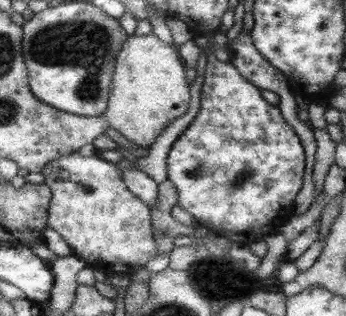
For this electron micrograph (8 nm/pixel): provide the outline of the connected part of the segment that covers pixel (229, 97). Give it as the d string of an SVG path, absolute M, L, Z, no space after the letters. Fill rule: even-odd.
M206 53L207 65L202 78L202 88L200 89L200 107L196 117L189 123L189 126L182 134L173 142L169 153L167 154L166 177L171 180L171 184L177 190L177 206L180 206L193 216L198 226L213 231L215 234L226 238L231 242L238 244L249 244L265 238L267 235L279 232L279 228L286 222L290 215L290 206L295 198L299 188L301 188L301 176L303 176L304 149L302 148L301 138L297 134L293 134L293 127L286 122L286 118L281 118L281 110L278 106L267 104L257 86L250 84L245 77L242 77L237 69L231 63L218 62L212 53Z

